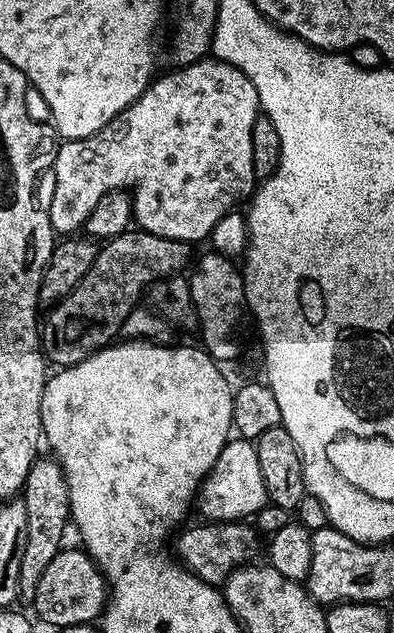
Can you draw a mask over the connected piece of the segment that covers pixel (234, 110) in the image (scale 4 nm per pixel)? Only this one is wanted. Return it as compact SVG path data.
M212 52L206 54L201 60L193 60L193 64L185 64L176 70L164 70L156 73L156 78L151 78L143 87L140 85L134 89L130 95L114 110L109 117L97 123L93 129L84 134L76 134L68 137L67 142L59 151L56 149L55 154L55 179L51 182L51 202L49 209L51 212L51 221L56 227L71 226L74 227L98 202L114 196L124 196L127 203L127 216L130 225L140 234L149 236L165 236L166 238L189 238L198 239L198 234L207 234L210 230L215 230L219 222L223 222L231 213L238 211L246 202L247 197L251 195L253 185L253 171L251 169L251 157L249 156L249 132L253 124L253 116L257 109L257 99L255 89L241 72L233 60L229 60L224 54Z

